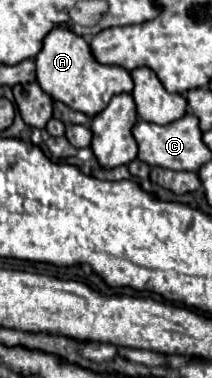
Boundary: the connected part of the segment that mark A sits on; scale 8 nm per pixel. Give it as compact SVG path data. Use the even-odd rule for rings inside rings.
M65 26L53 28L45 36L43 48L37 54L35 62L37 62L37 82L39 82L39 86L53 100L61 100L63 104L69 104L69 108L79 110L87 116L95 116L101 110L105 110L109 100L115 94L133 90L133 78L125 68L105 66L105 64L97 62L93 52L91 52L91 46L85 42L85 38L77 36L71 28L65 28Z

